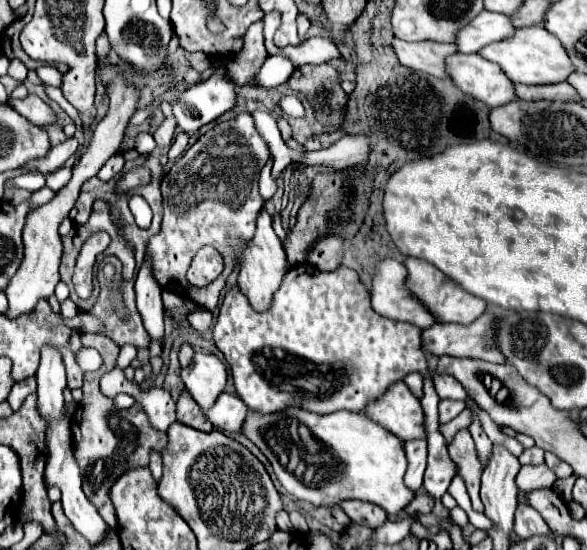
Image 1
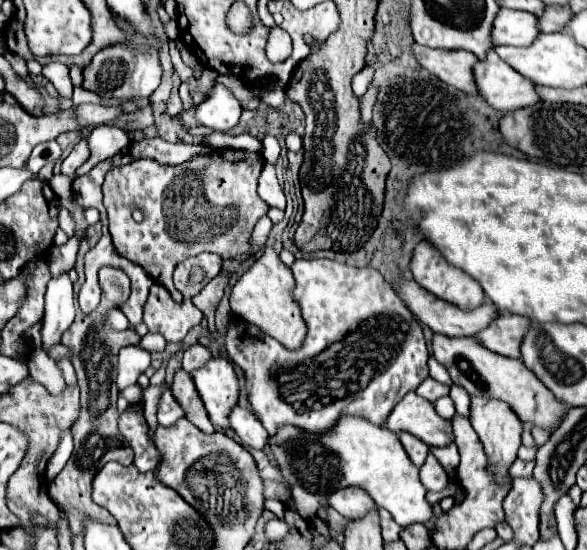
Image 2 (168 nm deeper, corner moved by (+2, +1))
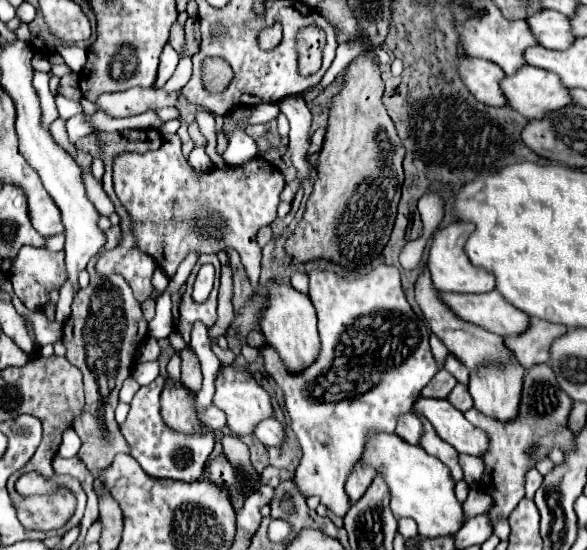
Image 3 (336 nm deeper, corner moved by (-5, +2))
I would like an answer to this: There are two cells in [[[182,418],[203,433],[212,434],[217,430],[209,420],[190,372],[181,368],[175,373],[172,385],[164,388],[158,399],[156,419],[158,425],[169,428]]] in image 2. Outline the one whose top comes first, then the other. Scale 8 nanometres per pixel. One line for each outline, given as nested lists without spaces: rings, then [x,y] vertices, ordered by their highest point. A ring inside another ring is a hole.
[[[182,368],[177,370],[169,388],[172,391],[173,398],[177,400],[184,412],[184,419],[190,421],[194,427],[199,428],[203,433],[212,434],[216,432],[217,428],[209,420],[207,410],[197,393],[190,372]]]
[[[164,388],[157,402],[157,424],[170,427],[175,421],[184,418],[181,406],[172,396],[170,388]]]

